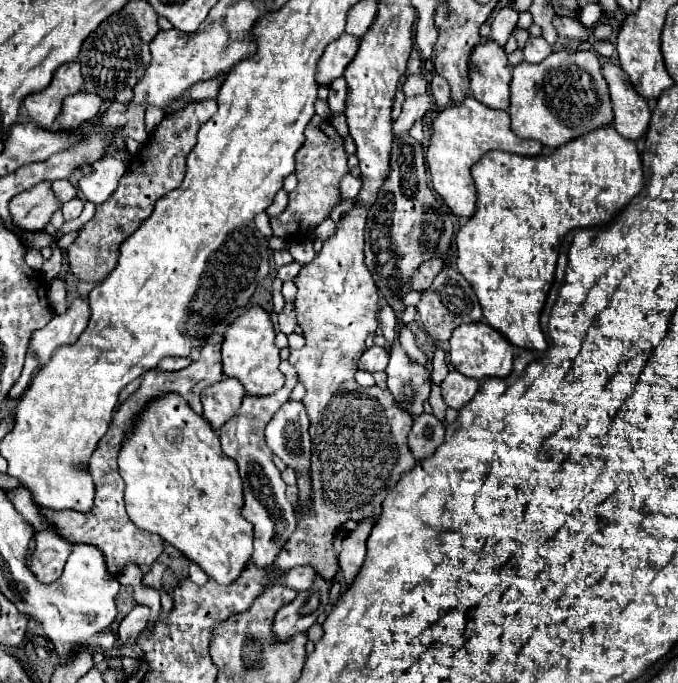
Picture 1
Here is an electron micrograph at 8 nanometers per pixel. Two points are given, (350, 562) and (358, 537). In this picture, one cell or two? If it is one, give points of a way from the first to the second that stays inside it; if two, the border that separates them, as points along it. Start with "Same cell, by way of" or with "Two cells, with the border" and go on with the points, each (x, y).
Same cell, by way of (352, 550)

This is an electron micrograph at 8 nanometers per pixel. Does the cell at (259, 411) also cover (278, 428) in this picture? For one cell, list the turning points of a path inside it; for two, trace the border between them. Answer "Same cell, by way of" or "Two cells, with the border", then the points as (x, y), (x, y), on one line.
Two cells, with the border (275, 459), (274, 453), (266, 443), (264, 432), (269, 421), (275, 416), (275, 413), (290, 400)

